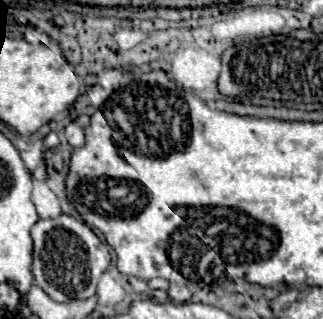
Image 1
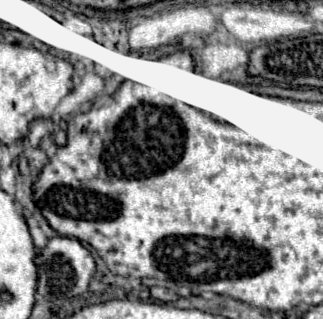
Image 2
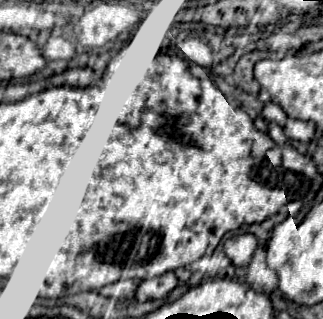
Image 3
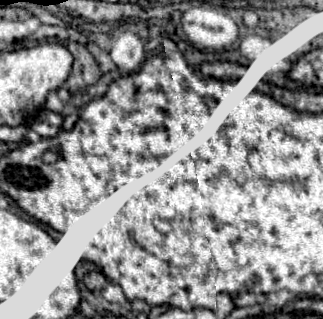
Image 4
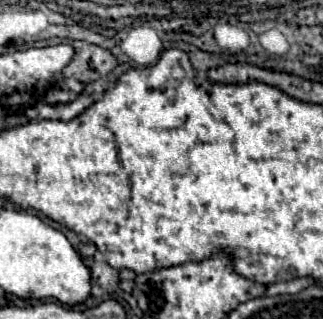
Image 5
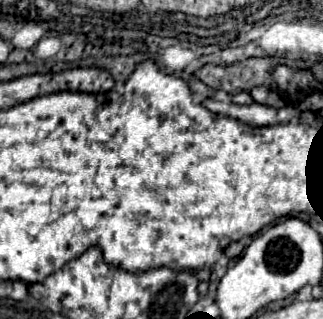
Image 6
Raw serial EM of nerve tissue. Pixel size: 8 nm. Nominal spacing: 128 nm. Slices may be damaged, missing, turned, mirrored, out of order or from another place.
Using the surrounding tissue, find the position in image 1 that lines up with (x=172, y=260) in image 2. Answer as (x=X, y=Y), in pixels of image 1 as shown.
(x=184, y=258)

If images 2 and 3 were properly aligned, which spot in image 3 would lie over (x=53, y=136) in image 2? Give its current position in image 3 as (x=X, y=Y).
(x=275, y=131)

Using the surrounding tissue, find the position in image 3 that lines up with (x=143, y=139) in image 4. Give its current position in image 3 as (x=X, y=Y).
(x=179, y=126)

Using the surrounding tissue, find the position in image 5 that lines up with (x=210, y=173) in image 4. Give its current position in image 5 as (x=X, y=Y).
(x=212, y=171)

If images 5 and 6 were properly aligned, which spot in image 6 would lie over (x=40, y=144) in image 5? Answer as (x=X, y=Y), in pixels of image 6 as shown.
(x=278, y=151)

